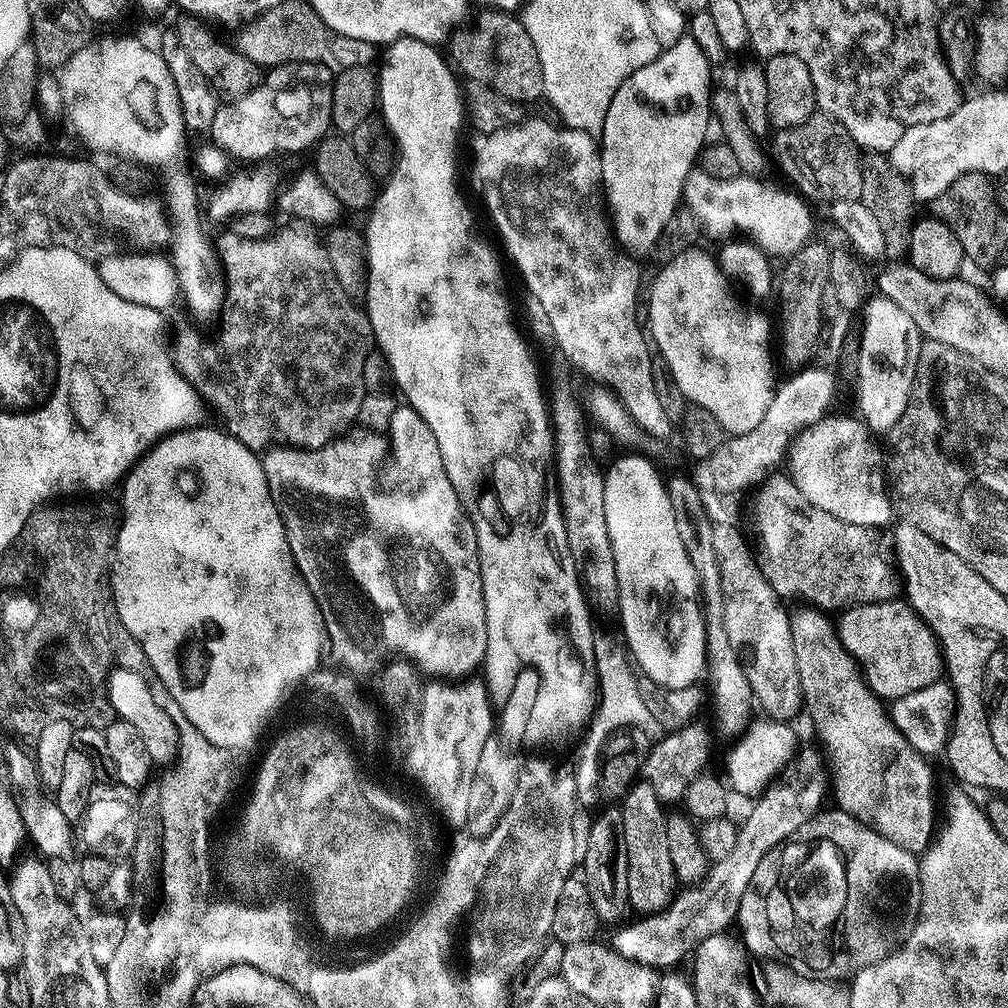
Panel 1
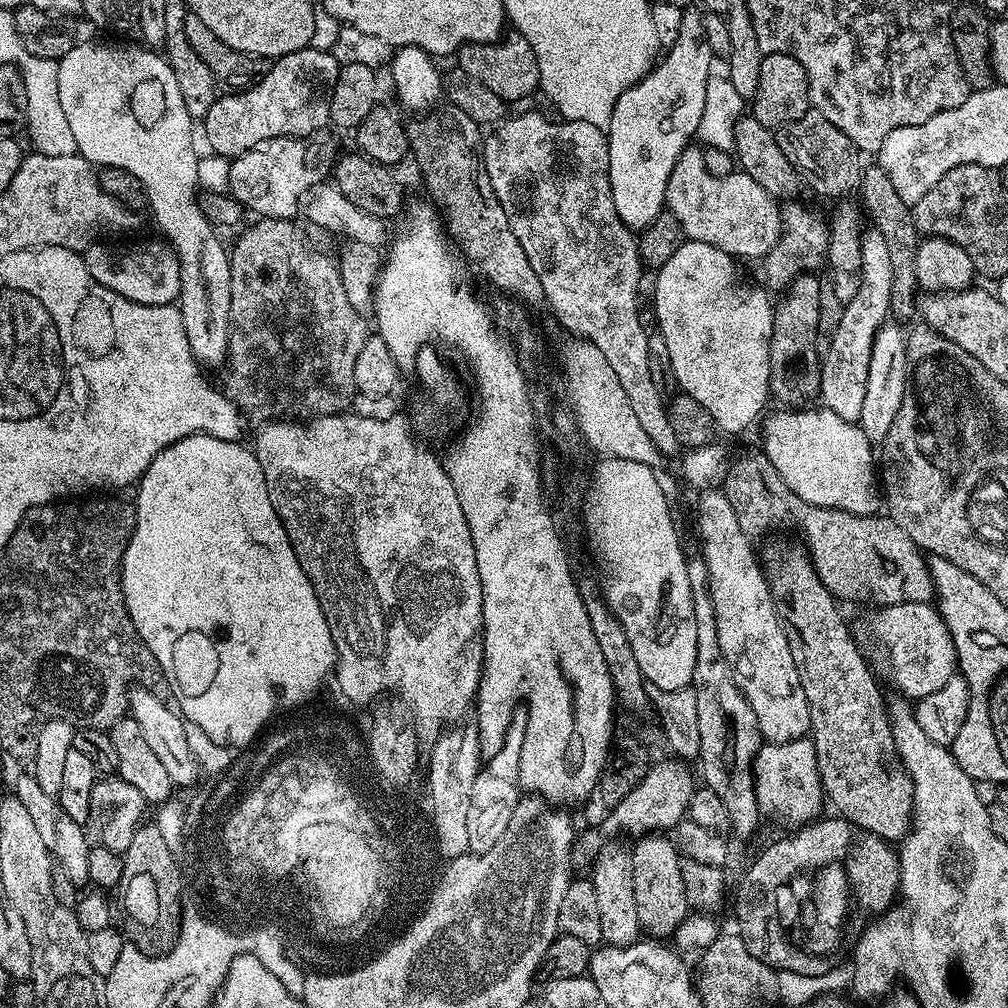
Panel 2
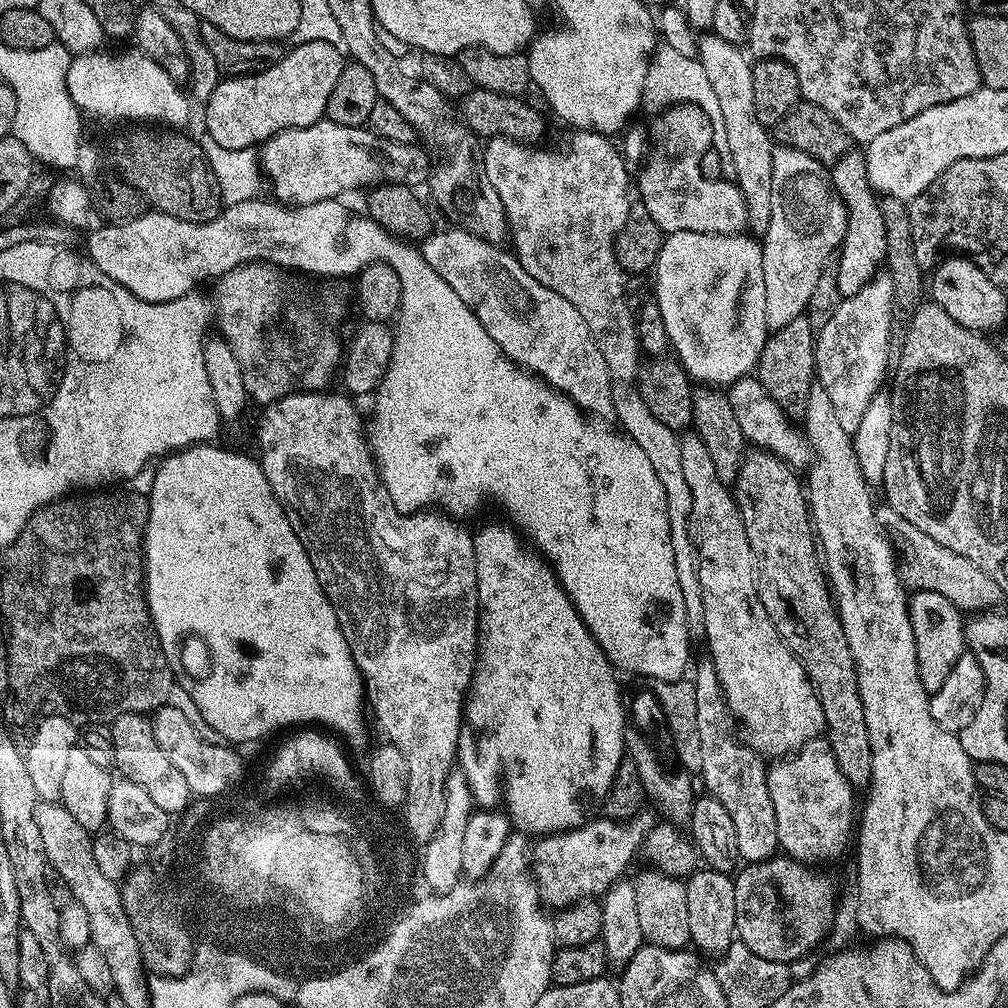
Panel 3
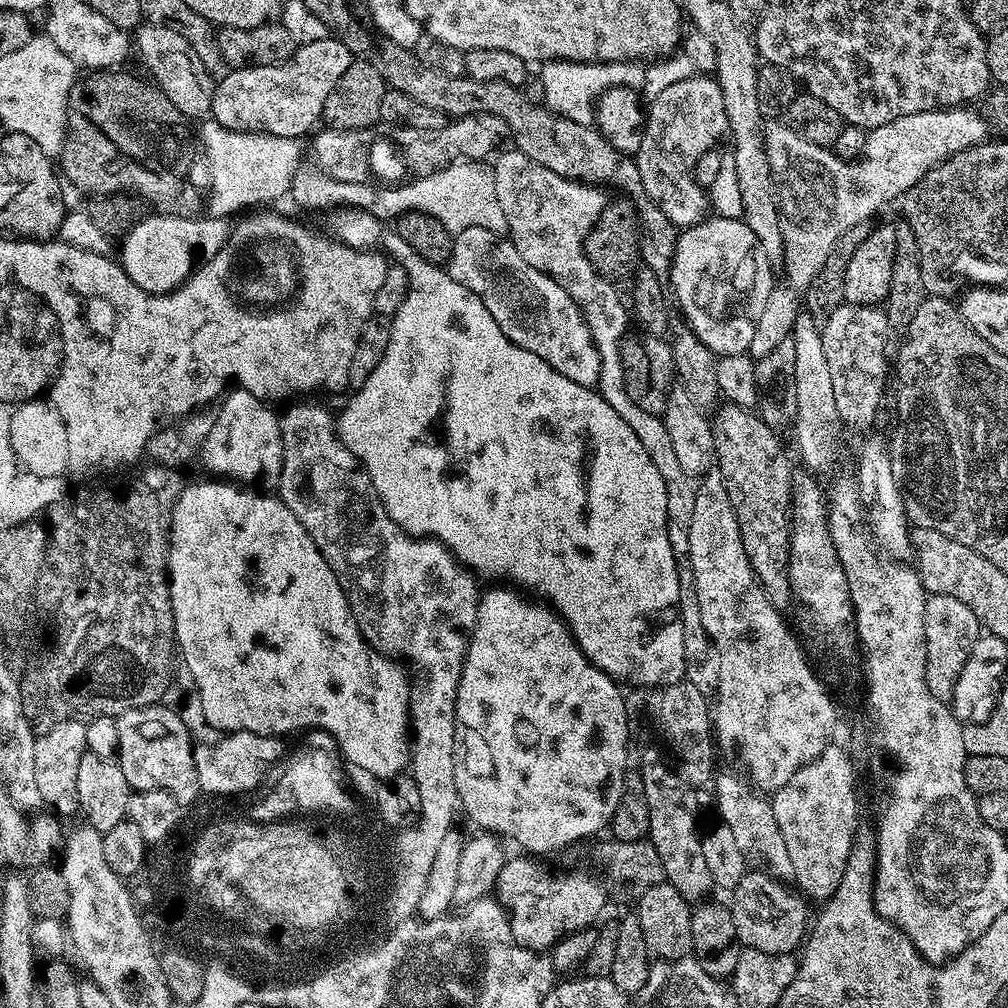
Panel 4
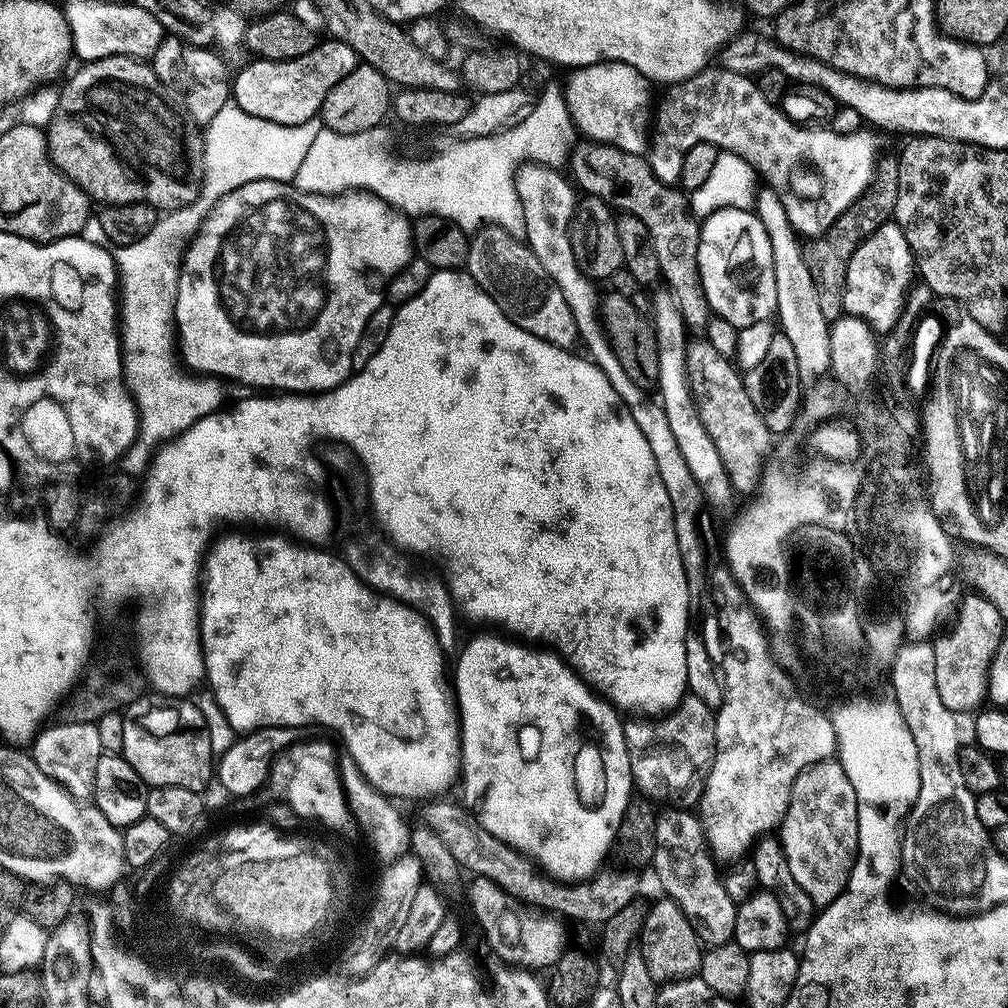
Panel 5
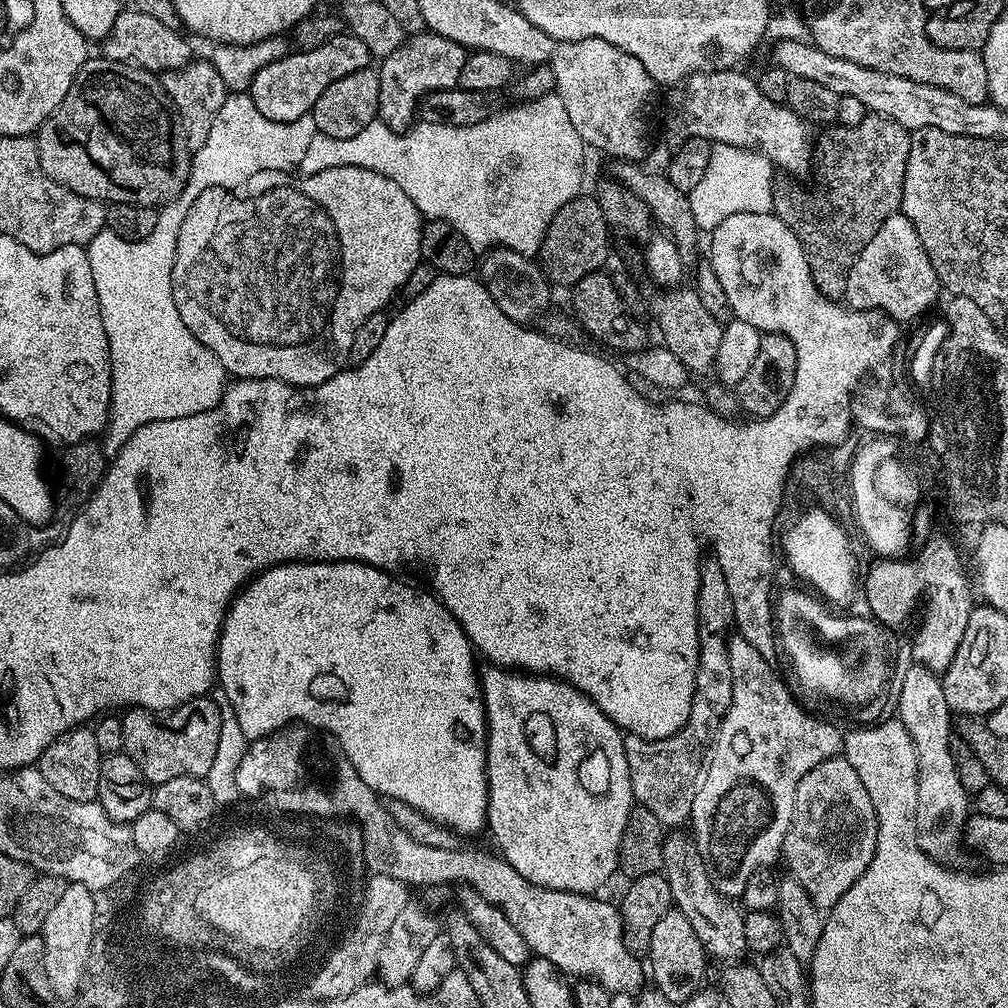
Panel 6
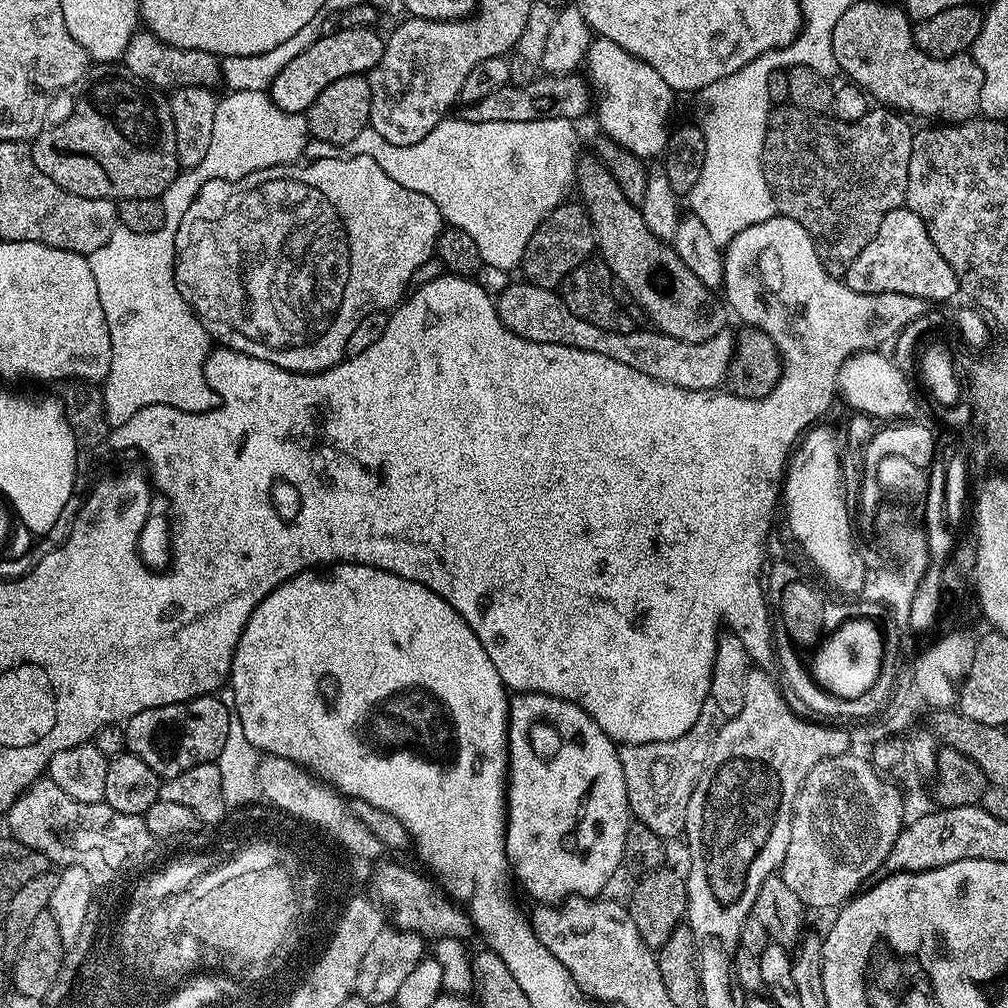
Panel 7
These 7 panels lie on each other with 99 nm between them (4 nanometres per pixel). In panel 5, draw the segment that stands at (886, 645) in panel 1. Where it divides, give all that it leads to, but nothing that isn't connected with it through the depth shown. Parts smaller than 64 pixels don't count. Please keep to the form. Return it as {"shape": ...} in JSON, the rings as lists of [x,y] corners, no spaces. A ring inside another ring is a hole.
{"shape":[[[979,594],[971,595],[965,595],[959,601],[954,613],[956,625],[949,632],[941,631],[932,644],[934,682],[938,685],[938,695],[942,697],[944,705],[957,714],[968,712],[971,708],[979,709],[979,704],[985,703],[988,694],[988,669],[1006,635],[1006,621],[994,602]]]}

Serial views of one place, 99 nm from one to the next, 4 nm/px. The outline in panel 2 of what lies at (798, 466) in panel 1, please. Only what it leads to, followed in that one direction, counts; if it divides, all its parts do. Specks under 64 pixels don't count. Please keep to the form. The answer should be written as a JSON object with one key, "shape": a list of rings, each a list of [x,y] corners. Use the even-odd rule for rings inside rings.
{"shape":[[[823,406],[780,411],[784,412],[769,411],[762,420],[762,450],[770,458],[778,480],[814,507],[838,508],[855,516],[879,513],[882,500],[878,495],[878,468],[872,465],[874,445],[862,429]]]}

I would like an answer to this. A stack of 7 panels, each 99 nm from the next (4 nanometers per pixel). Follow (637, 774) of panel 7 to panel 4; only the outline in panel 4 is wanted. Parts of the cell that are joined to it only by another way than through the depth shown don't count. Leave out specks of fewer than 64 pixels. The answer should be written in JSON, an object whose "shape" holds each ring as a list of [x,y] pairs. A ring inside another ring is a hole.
{"shape":[[[685,678],[676,684],[667,684],[661,688],[640,688],[629,691],[626,703],[633,717],[645,712],[656,723],[657,730],[664,735],[669,750],[676,755],[676,760],[680,763],[679,775],[689,785],[713,783],[714,773],[717,771],[718,744],[714,739],[714,712],[705,692],[698,690],[698,686],[694,686]]]}

